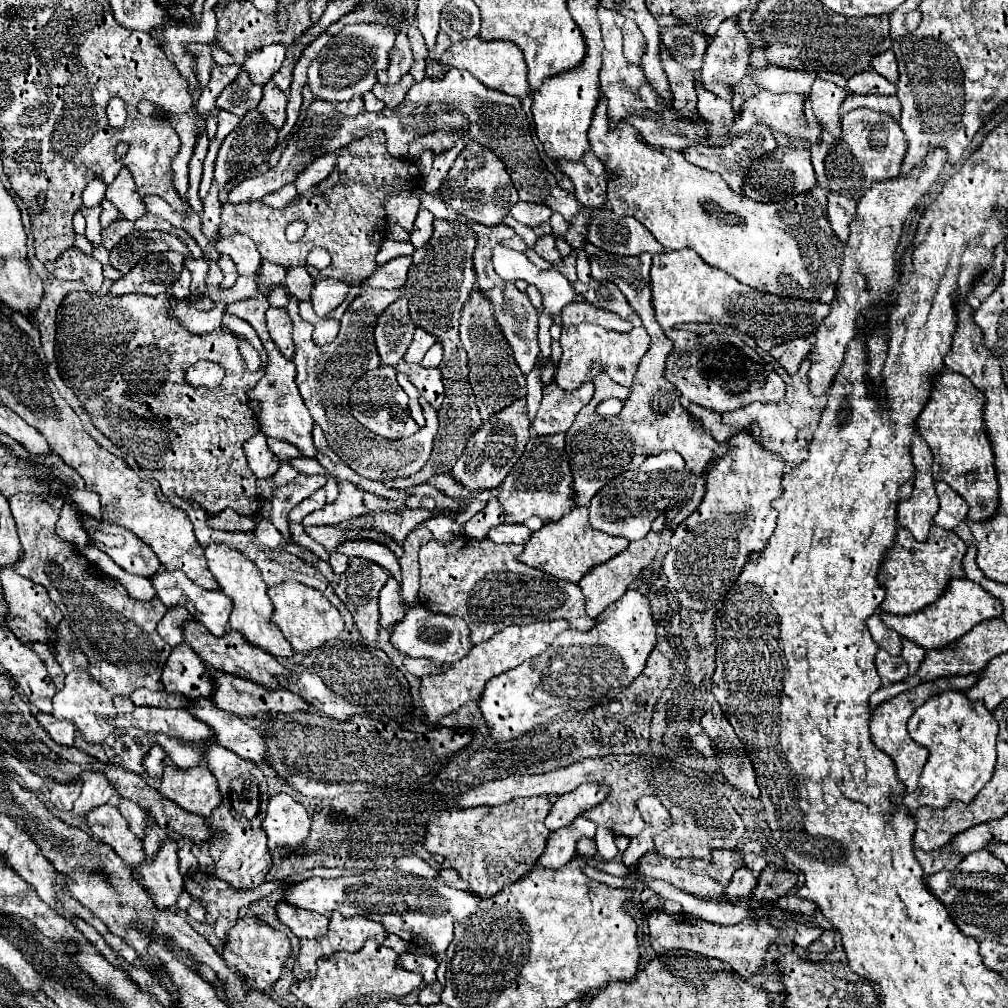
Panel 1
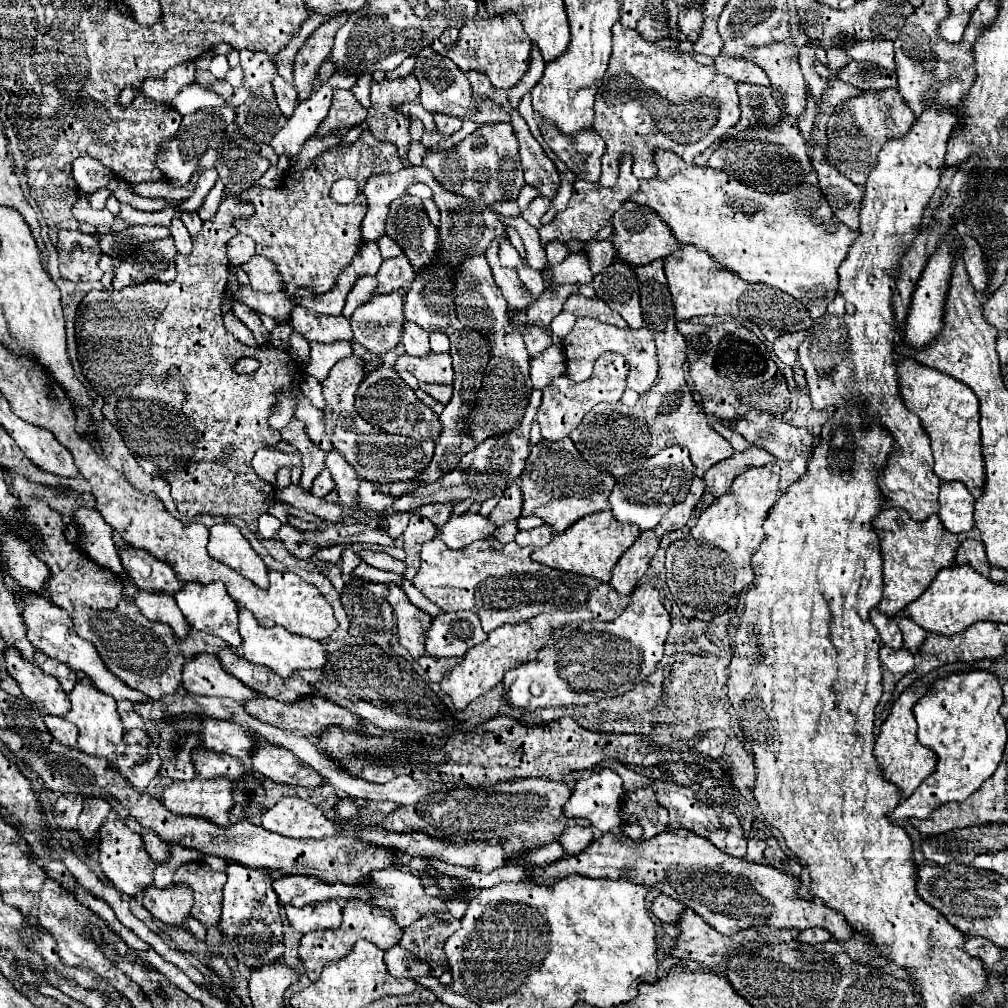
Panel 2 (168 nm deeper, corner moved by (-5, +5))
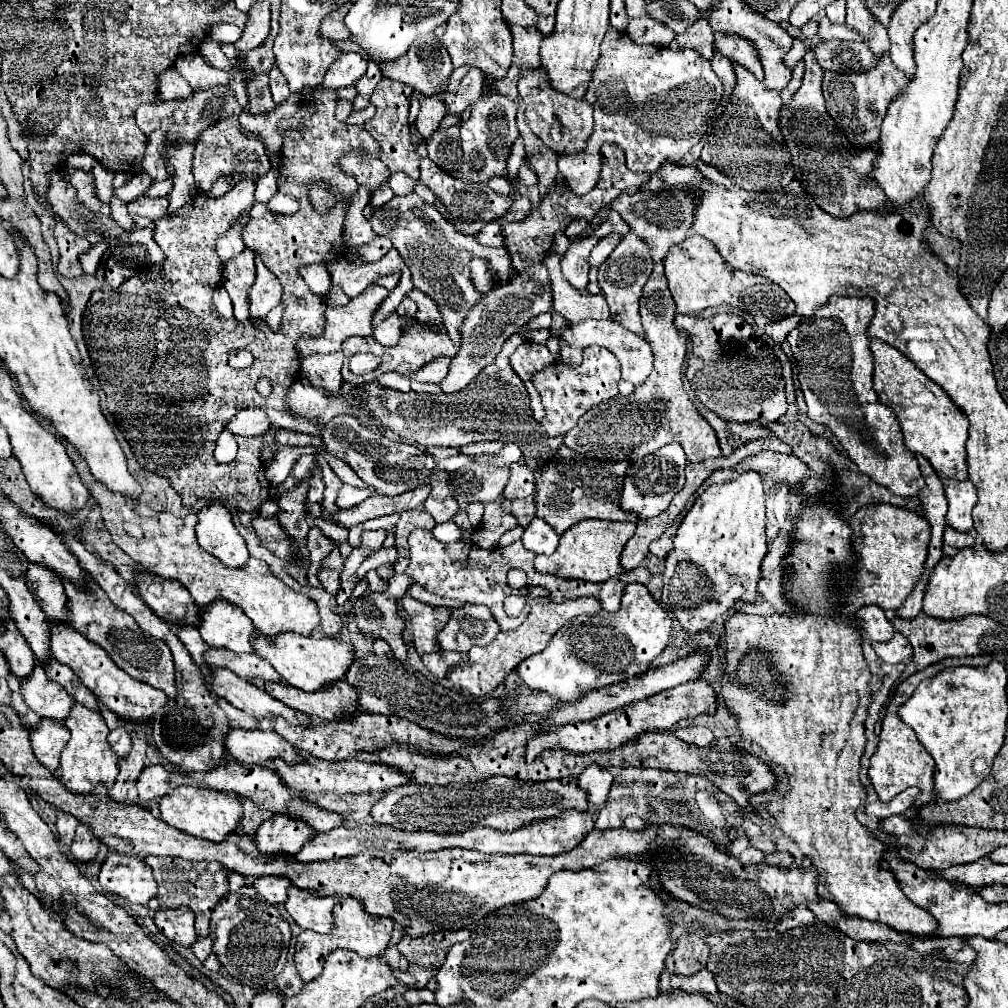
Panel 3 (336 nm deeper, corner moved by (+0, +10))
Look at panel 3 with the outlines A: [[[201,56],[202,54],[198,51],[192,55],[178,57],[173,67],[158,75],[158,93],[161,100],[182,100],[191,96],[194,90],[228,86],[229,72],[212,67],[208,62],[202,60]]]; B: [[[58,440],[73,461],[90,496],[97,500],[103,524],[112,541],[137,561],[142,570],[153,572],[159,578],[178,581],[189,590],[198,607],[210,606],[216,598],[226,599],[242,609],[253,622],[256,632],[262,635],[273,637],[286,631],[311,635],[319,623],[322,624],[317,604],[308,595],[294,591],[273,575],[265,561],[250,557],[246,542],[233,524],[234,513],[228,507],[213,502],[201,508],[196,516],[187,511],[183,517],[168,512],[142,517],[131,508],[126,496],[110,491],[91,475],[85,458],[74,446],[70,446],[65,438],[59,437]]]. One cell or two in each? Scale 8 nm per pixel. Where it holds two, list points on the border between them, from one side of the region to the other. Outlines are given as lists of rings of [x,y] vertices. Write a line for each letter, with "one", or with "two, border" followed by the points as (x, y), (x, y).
A: two, border (172, 67), (182, 78), (194, 89)
B: two, border (196, 515), (197, 522), (194, 527), (196, 540), (226, 566), (243, 566), (250, 557)

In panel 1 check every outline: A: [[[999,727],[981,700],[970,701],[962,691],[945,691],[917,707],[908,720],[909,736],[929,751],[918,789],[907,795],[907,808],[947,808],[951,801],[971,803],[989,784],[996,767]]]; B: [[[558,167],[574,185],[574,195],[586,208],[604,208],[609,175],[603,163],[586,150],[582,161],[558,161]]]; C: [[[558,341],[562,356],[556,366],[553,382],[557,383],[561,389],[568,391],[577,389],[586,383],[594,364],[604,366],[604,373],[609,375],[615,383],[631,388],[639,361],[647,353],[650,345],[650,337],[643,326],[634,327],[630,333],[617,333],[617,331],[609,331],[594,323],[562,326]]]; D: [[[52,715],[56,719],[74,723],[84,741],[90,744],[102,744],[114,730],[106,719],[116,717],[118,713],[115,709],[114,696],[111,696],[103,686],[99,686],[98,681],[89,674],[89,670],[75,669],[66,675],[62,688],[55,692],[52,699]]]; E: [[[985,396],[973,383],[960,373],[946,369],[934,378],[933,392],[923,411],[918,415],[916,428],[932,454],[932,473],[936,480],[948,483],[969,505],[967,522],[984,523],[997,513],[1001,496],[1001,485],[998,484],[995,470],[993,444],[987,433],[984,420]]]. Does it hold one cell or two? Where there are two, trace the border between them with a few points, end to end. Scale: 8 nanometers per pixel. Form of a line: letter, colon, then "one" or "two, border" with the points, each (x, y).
A: one
B: one
C: one
D: one
E: one

